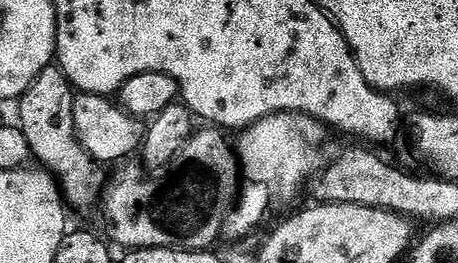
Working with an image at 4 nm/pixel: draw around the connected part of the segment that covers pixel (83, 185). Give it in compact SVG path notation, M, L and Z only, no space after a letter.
M52 66L45 69L29 86L27 93L17 101L17 127L25 134L32 157L55 177L64 201L68 205L76 204L79 208L87 208L94 200L96 203L100 199L105 188L105 172L99 161L88 154L85 146L81 146L75 133L73 102L76 95L76 89L71 87L62 68Z

